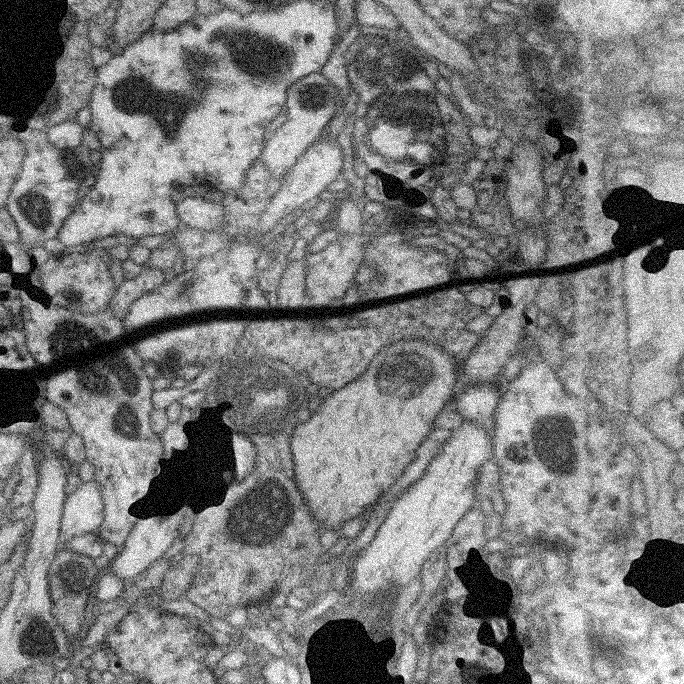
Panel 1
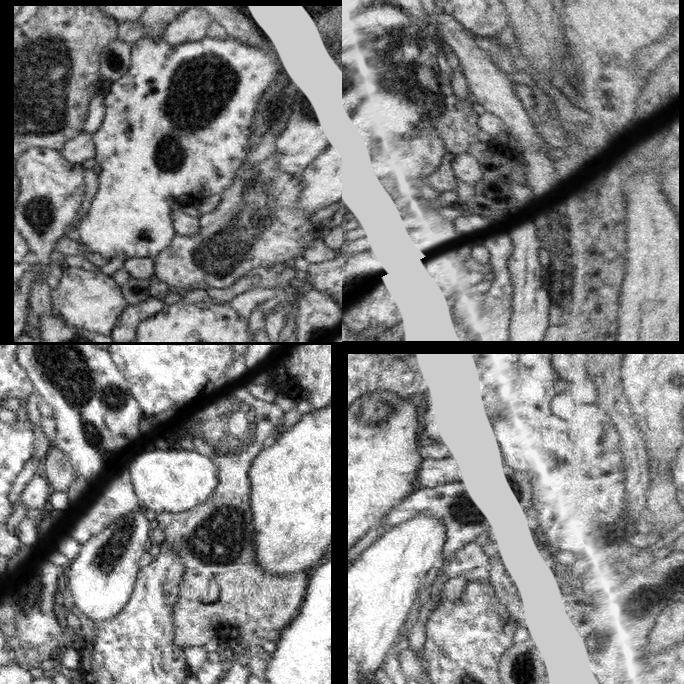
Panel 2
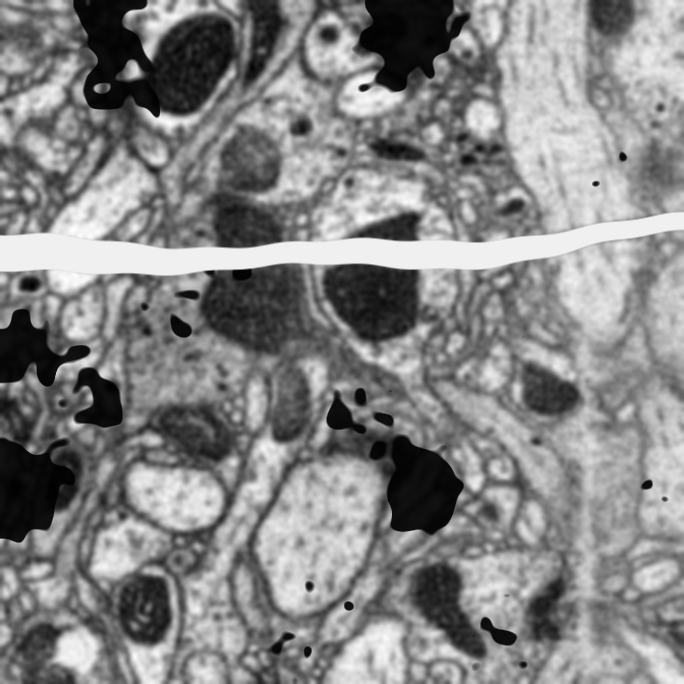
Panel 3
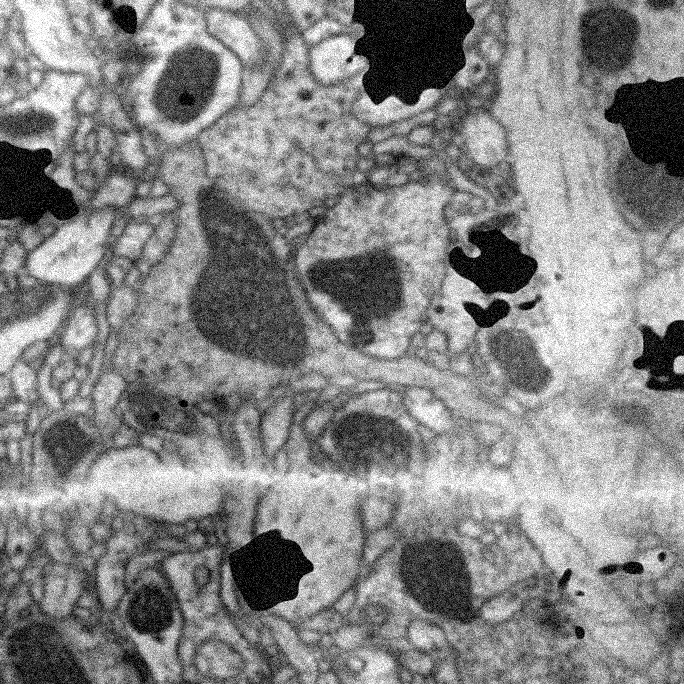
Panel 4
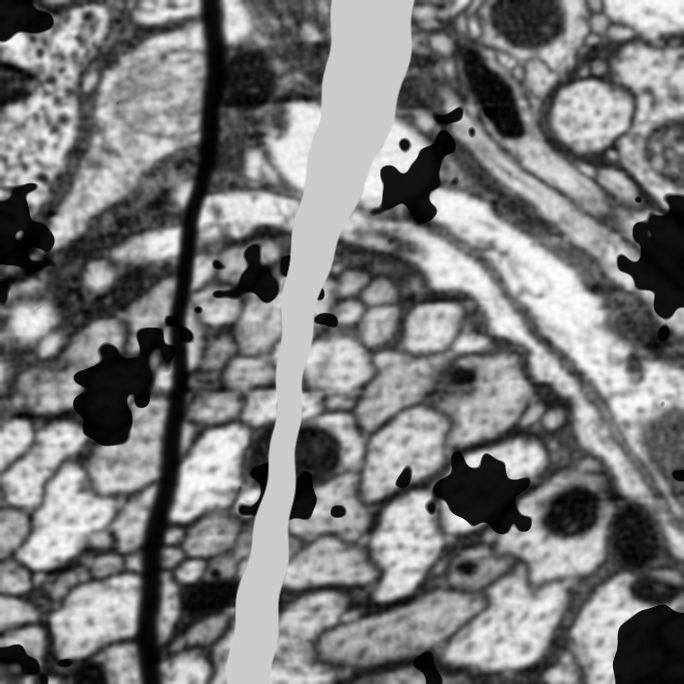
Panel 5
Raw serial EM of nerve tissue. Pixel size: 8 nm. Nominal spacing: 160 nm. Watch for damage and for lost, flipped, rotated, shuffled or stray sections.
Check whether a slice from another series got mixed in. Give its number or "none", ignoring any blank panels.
5

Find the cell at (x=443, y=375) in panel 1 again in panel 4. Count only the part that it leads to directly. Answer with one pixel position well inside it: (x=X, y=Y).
(x=309, y=537)

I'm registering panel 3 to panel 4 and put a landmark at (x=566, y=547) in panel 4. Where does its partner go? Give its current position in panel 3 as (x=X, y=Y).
(x=557, y=563)

